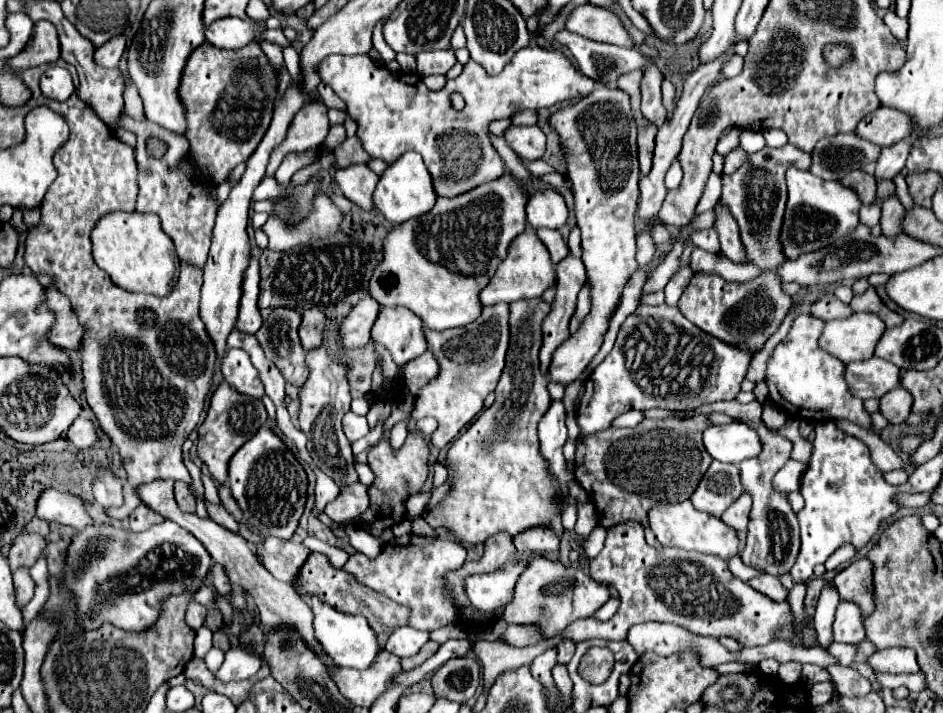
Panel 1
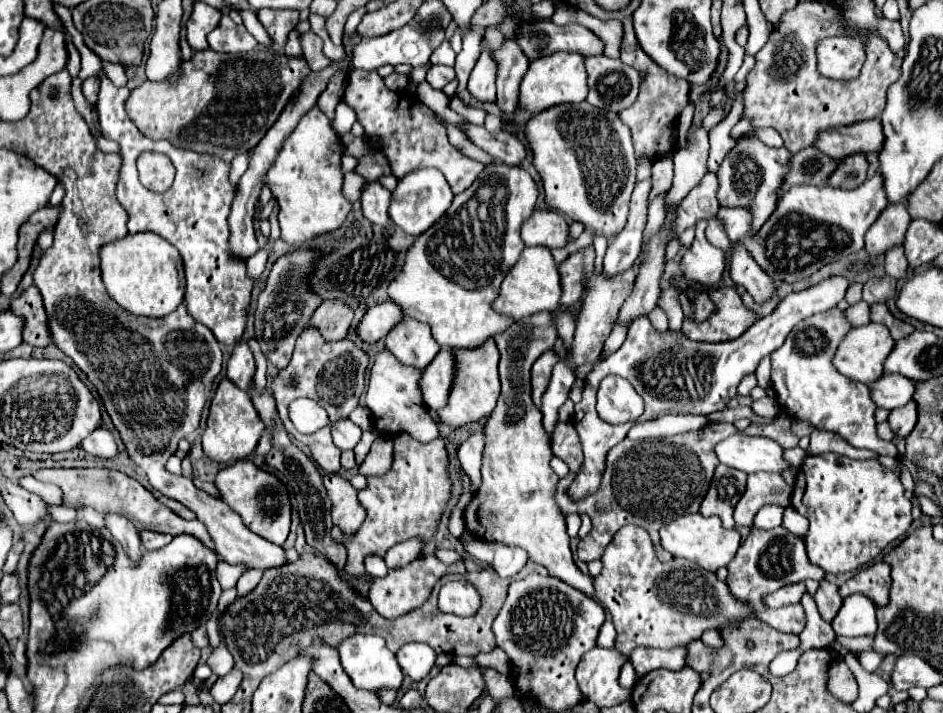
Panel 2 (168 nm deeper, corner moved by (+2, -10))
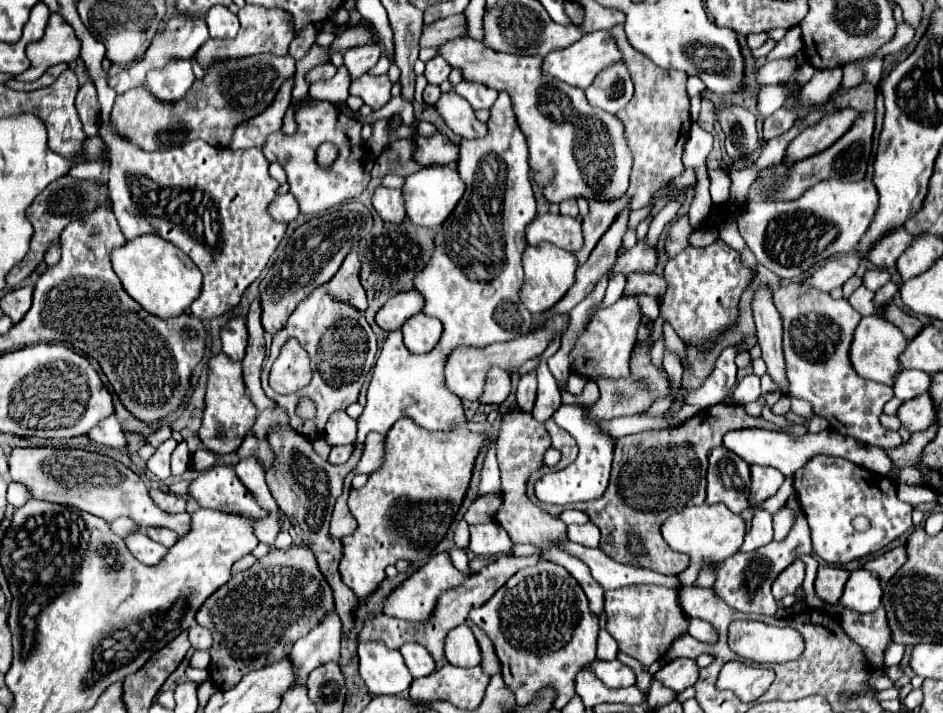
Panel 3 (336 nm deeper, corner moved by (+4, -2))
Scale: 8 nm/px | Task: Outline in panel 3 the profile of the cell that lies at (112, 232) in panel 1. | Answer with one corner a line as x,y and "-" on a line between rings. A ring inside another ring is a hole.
144,234
136,240
126,242
122,248
114,248
110,256
112,268
120,278
124,290
150,314
160,318
174,318
180,312
186,312
190,304
200,294
202,274
194,262
184,256
174,244
166,242
160,236

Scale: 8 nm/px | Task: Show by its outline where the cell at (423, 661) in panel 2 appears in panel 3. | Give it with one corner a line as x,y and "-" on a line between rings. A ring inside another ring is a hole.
408,642
408,644
404,644
404,646
400,648
400,652
402,652
404,662
406,662
406,666
408,666
408,670
410,670
410,674
412,674
414,678
428,676
428,674
436,668
432,654
430,654
422,644
418,644
418,642

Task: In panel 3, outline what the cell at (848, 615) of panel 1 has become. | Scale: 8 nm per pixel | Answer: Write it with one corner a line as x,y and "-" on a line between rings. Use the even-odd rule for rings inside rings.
856,570
850,574
844,594
838,600
838,614
842,610
852,610
860,614
874,612
882,600
880,580
868,570

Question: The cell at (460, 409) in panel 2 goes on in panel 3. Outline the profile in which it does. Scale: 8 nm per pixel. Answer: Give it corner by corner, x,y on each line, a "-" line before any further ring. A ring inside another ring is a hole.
490,368
488,376
486,376
486,384
484,384
484,392
482,392
482,402
486,404
502,404
508,394
510,394
512,386
510,386
510,378
504,370
500,368

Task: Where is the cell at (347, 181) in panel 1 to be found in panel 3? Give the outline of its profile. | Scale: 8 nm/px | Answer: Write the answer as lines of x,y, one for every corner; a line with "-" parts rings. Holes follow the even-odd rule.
378,186
374,190
374,196
372,196
372,206
374,206
374,210
378,212
378,216
382,220
400,222
400,220
406,218
404,200
402,200
402,192
400,190

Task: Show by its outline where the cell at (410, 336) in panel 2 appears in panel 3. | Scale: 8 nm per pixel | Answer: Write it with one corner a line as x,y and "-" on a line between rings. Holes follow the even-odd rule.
418,312
416,316
408,318
402,324
400,330
404,334
404,346
412,354
426,354
440,340
440,336
442,336
442,322
438,318
432,318
432,316
426,316
426,314

